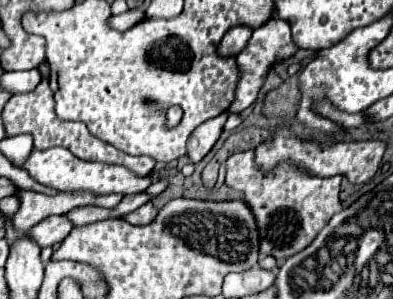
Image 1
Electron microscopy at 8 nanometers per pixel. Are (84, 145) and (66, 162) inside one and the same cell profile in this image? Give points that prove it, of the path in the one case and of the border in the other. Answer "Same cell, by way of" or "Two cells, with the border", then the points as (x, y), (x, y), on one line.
Two cells, with the border (34, 148), (46, 150), (63, 147), (64, 149), (69, 149), (76, 157), (84, 161), (121, 165), (127, 167), (136, 175), (142, 177), (150, 176)

